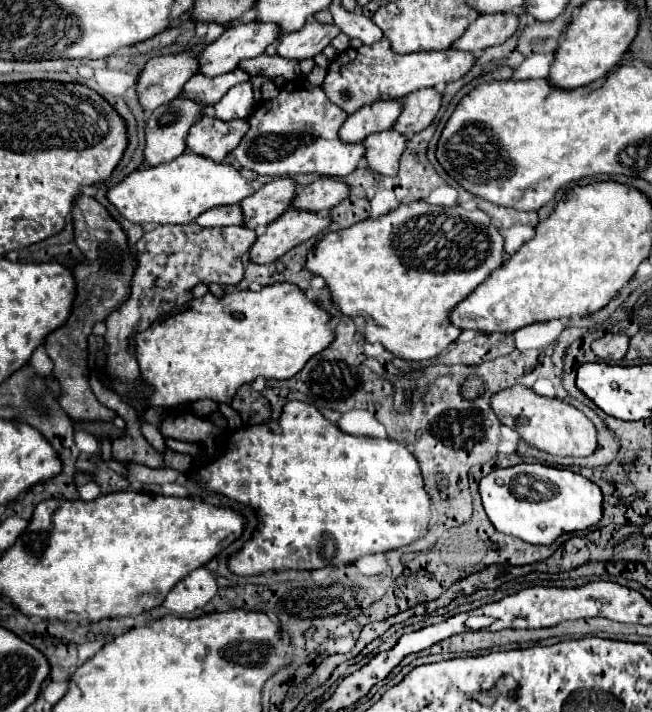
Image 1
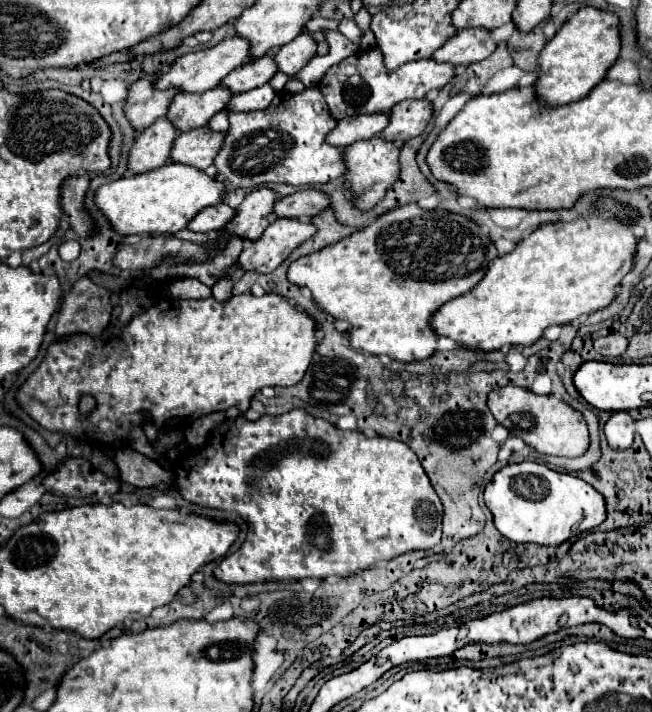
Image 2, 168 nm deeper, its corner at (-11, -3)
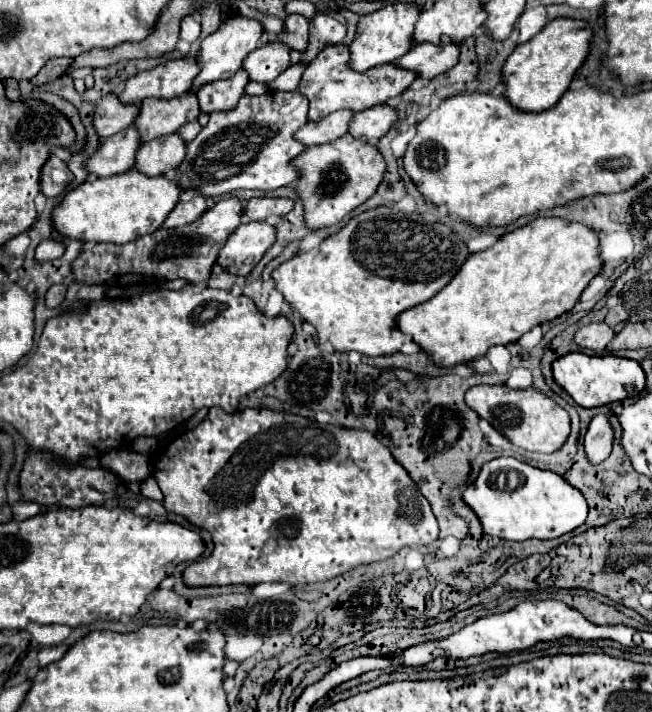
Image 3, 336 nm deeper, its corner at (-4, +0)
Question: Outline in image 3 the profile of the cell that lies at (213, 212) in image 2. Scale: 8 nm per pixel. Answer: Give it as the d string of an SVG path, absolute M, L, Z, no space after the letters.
M195 196L189 202L177 202L173 212L169 212L165 222L161 224L161 228L177 228L177 226L191 224L201 212L205 212L205 206L207 204L203 196Z

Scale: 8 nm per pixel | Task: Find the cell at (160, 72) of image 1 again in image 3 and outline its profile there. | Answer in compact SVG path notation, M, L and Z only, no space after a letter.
M107 94L93 112L93 126L97 136L109 138L131 126L133 116L137 116L137 108L137 104L121 104L115 94Z

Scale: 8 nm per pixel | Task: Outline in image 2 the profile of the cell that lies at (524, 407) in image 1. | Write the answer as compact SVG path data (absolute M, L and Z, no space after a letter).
M502 387L488 395L488 407L496 421L504 425L512 435L526 441L532 449L542 455L558 455L558 457L580 457L590 447L590 435L586 419L580 411L570 407L564 401L558 401L552 395L536 395L524 387Z

